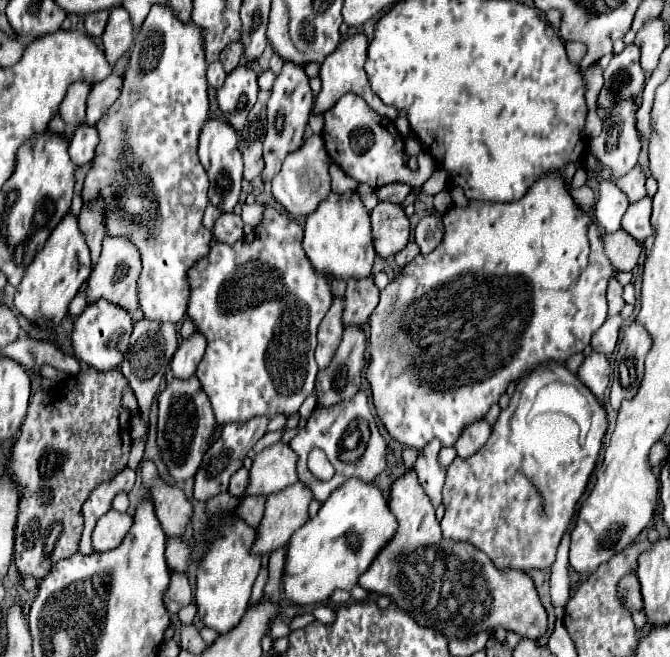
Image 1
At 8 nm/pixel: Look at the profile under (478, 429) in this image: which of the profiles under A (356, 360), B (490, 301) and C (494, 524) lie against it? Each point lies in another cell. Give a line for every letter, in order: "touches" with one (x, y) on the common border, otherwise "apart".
A: apart
B: touches (464, 427)
C: touches (479, 448)

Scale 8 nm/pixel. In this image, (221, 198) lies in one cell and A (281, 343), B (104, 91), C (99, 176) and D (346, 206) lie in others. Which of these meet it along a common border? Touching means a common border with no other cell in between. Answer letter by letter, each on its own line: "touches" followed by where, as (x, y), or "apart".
A: apart
B: apart
C: touches (200, 161)
D: apart

